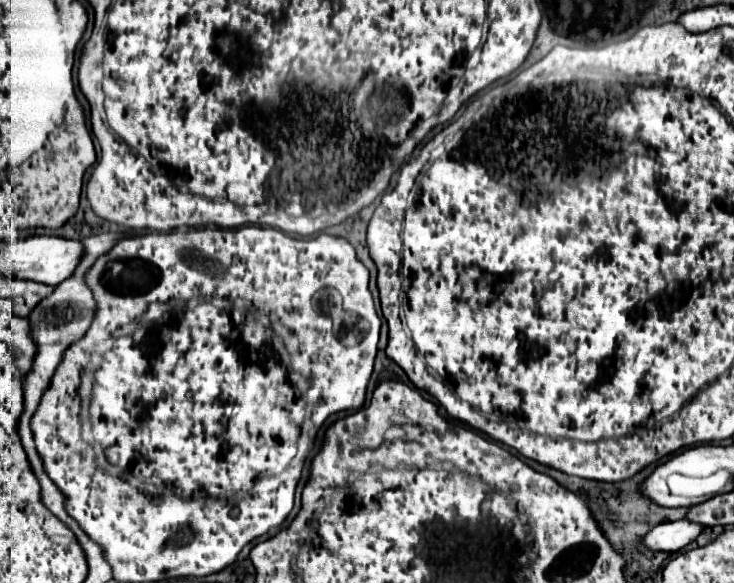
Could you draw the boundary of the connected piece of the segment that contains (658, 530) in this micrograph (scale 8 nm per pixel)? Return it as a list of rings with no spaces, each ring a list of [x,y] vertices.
[[[664,521],[652,529],[652,533],[646,535],[642,541],[650,551],[668,551],[676,553],[688,543],[692,543],[704,527],[692,521]]]

